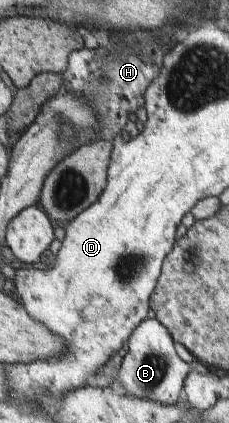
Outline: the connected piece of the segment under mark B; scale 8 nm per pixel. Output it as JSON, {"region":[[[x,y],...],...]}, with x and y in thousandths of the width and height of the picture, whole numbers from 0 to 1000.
{"region":[[[646,752],[611,761],[590,787],[555,806],[563,827],[537,846],[515,894],[550,931],[598,941],[638,941],[712,955],[755,955],[795,920],[795,901],[812,901],[830,882],[830,863],[812,863],[760,830],[742,785],[681,752]]]}

